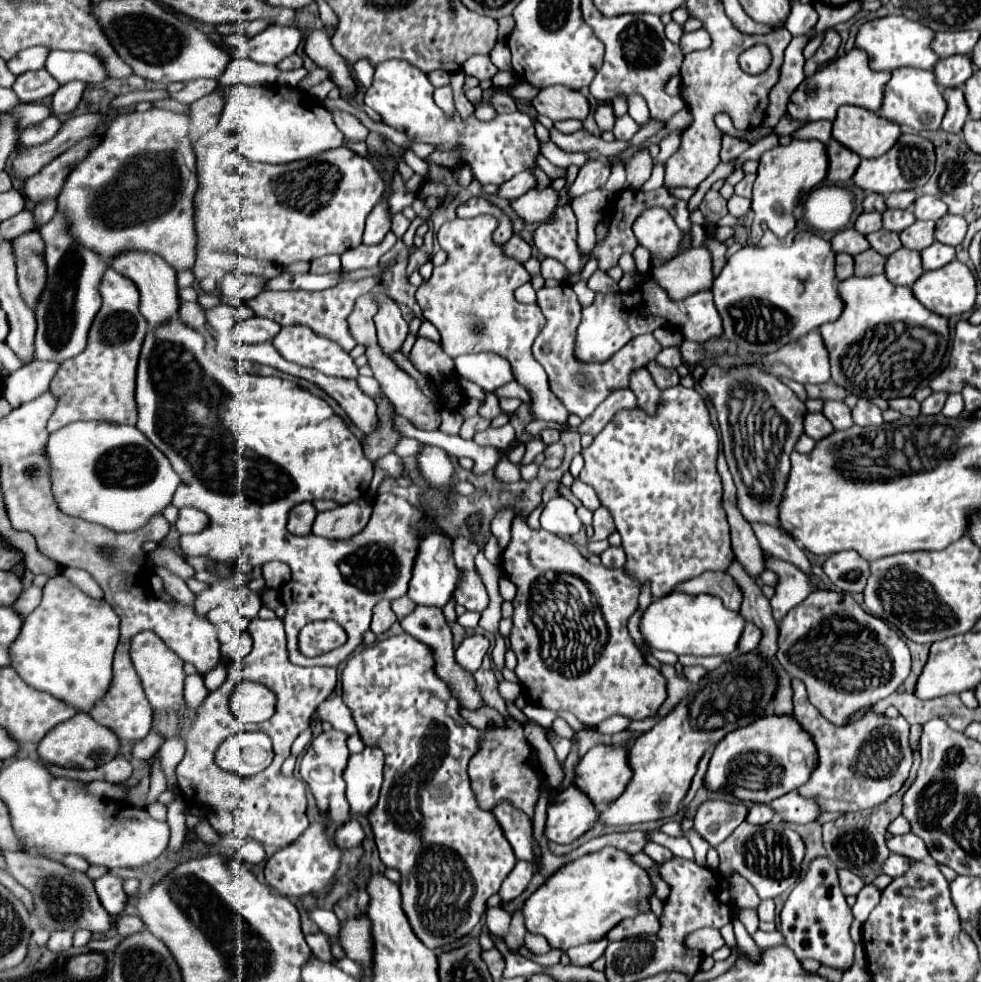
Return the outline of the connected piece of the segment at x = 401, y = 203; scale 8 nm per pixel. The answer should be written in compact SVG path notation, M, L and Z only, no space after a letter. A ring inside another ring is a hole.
M393 162L393 194L389 196L389 214L391 218L403 208L411 208L417 200L417 192L407 192L405 182L397 170L397 162Z

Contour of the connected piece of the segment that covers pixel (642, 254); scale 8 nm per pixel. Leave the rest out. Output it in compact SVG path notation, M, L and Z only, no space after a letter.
M637 246L637 250L633 252L633 258L635 258L635 262L637 262L637 272L641 272L641 274L647 274L647 270L649 270L649 250L641 250L641 246Z

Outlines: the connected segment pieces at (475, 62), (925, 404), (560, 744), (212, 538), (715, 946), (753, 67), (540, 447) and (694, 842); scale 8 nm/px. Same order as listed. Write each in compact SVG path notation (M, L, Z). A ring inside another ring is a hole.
M473 54L473 56L463 64L463 70L465 70L465 74L477 76L479 80L483 80L483 78L493 78L493 74L497 72L497 68L493 66L491 58L489 58L489 56L483 56L483 54Z
M933 392L929 398L925 398L925 400L921 402L921 412L923 412L923 414L937 414L937 412L941 412L947 396L949 396L949 394L937 394L937 392Z
M551 729L548 731L547 738L555 751L559 764L562 766L570 752L572 746L571 740L559 737Z
M171 316L169 322L157 326L153 334L147 334L139 366L137 366L137 408L139 420L137 428L169 458L173 470L183 480L173 496L173 504L181 510L183 506L193 506L203 510L209 516L209 526L191 536L181 536L181 548L185 556L207 556L213 562L249 562L251 566L267 564L271 560L281 560L291 568L291 580L279 588L281 602L285 604L285 634L287 634L287 650L289 660L299 666L331 666L337 668L353 650L361 644L363 632L369 630L371 610L379 600L395 600L407 592L407 584L411 580L411 568L417 555L419 534L417 528L433 528L423 522L423 512L418 507L393 494L379 494L373 500L373 514L365 528L349 538L349 540L330 540L319 536L293 536L287 530L287 518L293 506L301 502L313 502L317 498L335 500L339 504L355 500L359 494L367 492L367 484L373 480L373 466L365 458L359 440L349 432L345 422L331 410L331 406L309 394L307 390L299 388L291 380L273 378L271 376L271 390L267 376L253 378L253 402L255 412L247 408L245 416L237 416L245 422L245 430L237 428L237 418L231 418L225 428L219 424L207 426L199 422L191 422L185 418L185 410L177 404L183 402L191 394L221 394L217 382L213 388L205 382L205 338L191 326L183 324L179 316ZM313 620L335 620L347 632L347 644L339 646L337 650L325 652L317 658L307 658L297 650L297 634L299 630L313 622Z
M703 928L703 930L697 930L697 932L689 934L685 942L687 942L689 948L701 950L705 956L711 956L715 950L719 950L719 948L725 944L723 936L721 936L719 930L715 930L715 928Z
M757 46L757 48L747 48L741 52L741 58L739 58L739 66L741 70L749 72L749 74L763 74L765 68L771 66L771 54L769 54L769 48L765 46Z
M531 438L525 448L527 448L527 452L525 452L525 458L521 460L521 464L531 464L537 454L541 454L541 452L547 450L547 444L543 440L539 440L539 438Z
M694 829L687 833L687 838L694 851L694 861L701 867L706 866L706 855L710 848L707 841L703 840Z

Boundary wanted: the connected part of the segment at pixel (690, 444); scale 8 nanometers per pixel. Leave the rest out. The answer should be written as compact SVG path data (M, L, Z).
M681 384L661 390L661 398L657 402L657 410L655 414L647 414L643 408L635 406L633 410L623 410L621 414L617 414L617 418L613 418L613 422L609 422L609 426L605 426L605 430L601 430L601 434L595 436L593 444L589 448L583 448L581 454L585 458L585 468L579 474L579 480L585 484L591 484L593 490L597 492L601 504L611 512L613 522L617 532L623 538L623 550L627 556L625 562L625 572L639 582L639 586L649 584L651 588L651 596L653 600L663 598L665 594L673 592L673 588L677 588L677 584L687 582L689 578L695 578L699 574L703 574L705 570L717 570L717 572L727 572L729 566L733 564L733 548L729 546L729 522L725 518L725 510L721 506L721 498L723 498L723 484L721 484L721 476L717 474L717 446L719 446L719 438L715 428L711 426L709 420L709 412L705 406L705 400L701 398L701 394L694 388L685 388Z

